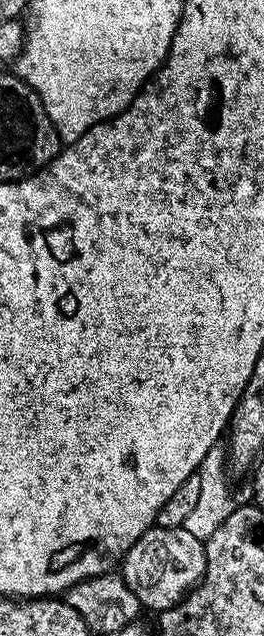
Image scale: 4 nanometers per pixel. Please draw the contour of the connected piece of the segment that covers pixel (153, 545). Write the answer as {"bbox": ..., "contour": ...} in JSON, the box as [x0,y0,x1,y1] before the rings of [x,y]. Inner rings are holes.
{"bbox":[119,524,206,612],"contour":[[[155,524],[143,532],[135,544],[131,544],[119,563],[119,573],[146,611],[160,612],[183,601],[185,595],[204,577],[206,564],[204,541],[191,536],[183,526],[163,528]]]}

